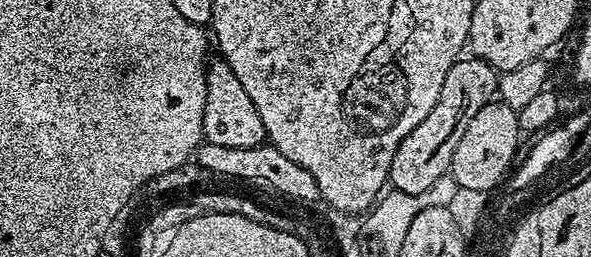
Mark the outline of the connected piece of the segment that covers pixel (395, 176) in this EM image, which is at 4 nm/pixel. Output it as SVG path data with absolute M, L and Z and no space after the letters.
M465 56L456 62L447 72L443 80L443 89L439 91L439 100L435 100L435 108L403 136L399 148L395 148L395 156L391 160L388 185L399 192L422 194L435 184L435 180L446 177L450 173L449 165L455 156L455 147L463 137L463 131L475 112L487 103L494 101L497 93L498 71L481 58Z

